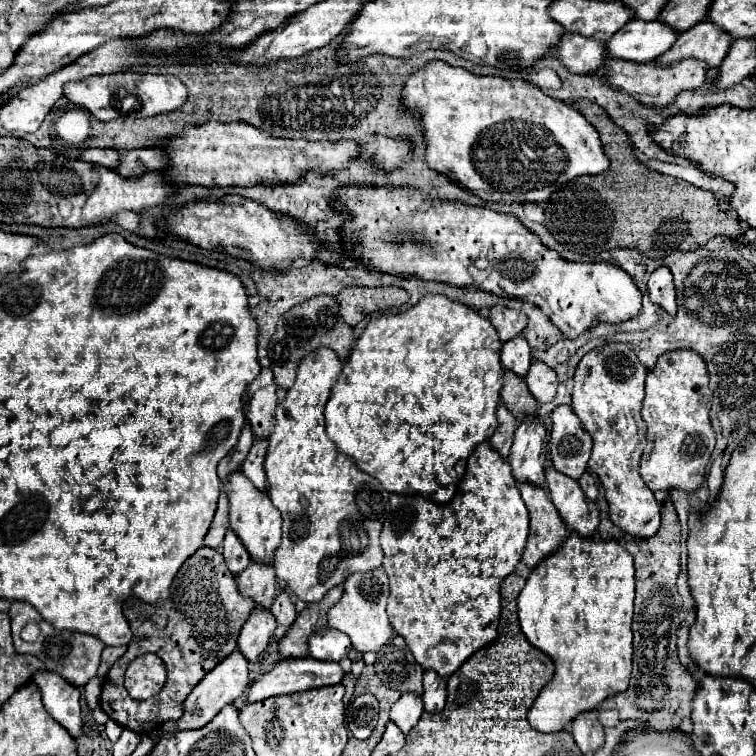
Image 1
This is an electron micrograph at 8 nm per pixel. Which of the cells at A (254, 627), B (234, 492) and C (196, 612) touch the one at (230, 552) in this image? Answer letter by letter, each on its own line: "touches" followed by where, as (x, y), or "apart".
A: apart
B: touches (241, 542)
C: touches (226, 564)

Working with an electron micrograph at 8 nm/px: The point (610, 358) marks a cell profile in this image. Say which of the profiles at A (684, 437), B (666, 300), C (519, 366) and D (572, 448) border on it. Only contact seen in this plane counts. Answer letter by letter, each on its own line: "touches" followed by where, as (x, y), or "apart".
A: touches (646, 436)
B: apart
C: apart
D: touches (585, 430)

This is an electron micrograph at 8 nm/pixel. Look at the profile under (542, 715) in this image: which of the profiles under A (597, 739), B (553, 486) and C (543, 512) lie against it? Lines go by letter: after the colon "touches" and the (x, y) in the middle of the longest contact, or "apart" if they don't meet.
A: touches (579, 713)
B: touches (581, 535)
C: touches (551, 552)

